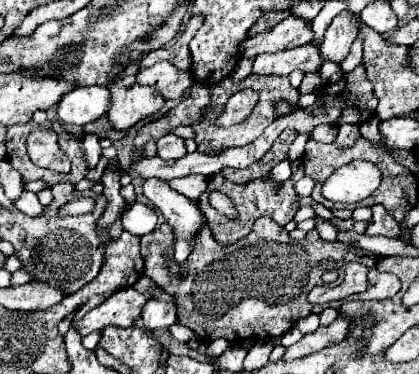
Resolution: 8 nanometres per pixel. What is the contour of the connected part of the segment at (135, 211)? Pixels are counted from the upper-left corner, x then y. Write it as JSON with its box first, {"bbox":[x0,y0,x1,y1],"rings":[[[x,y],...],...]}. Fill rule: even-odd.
{"bbox":[120,201,156,237],"rings":[[[134,201],[122,213],[120,221],[122,221],[122,227],[128,233],[132,233],[136,237],[142,237],[142,235],[154,231],[154,227],[156,227],[156,211],[152,207],[148,207],[146,203]]]}

